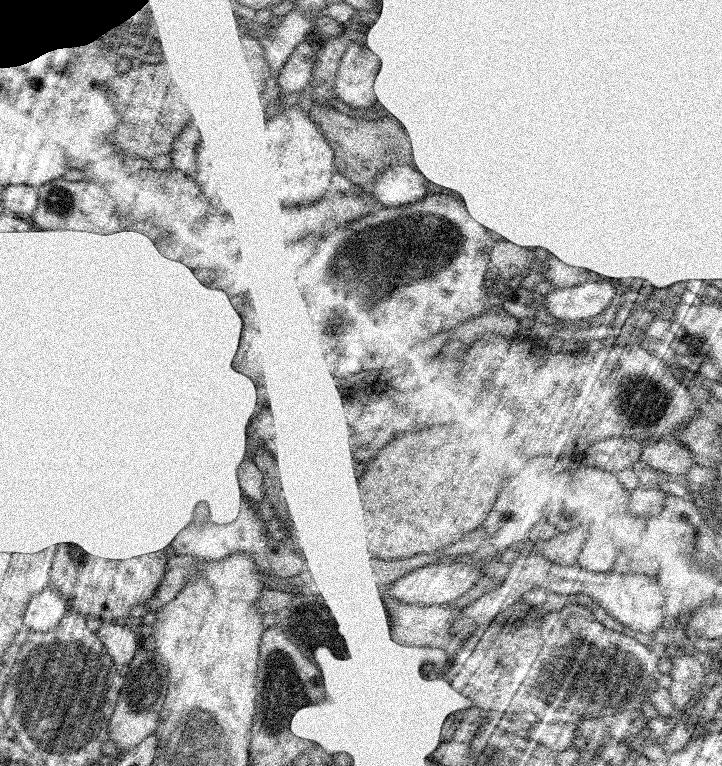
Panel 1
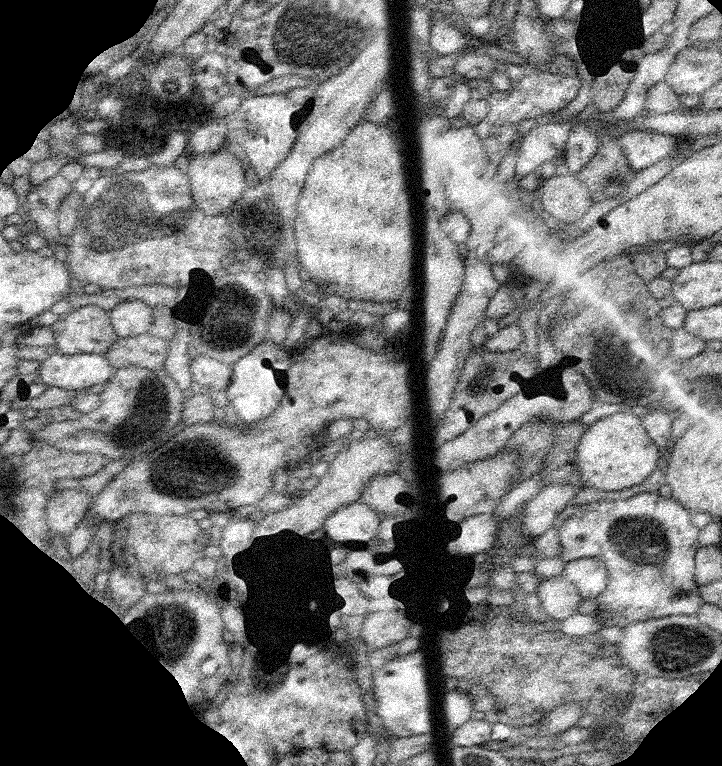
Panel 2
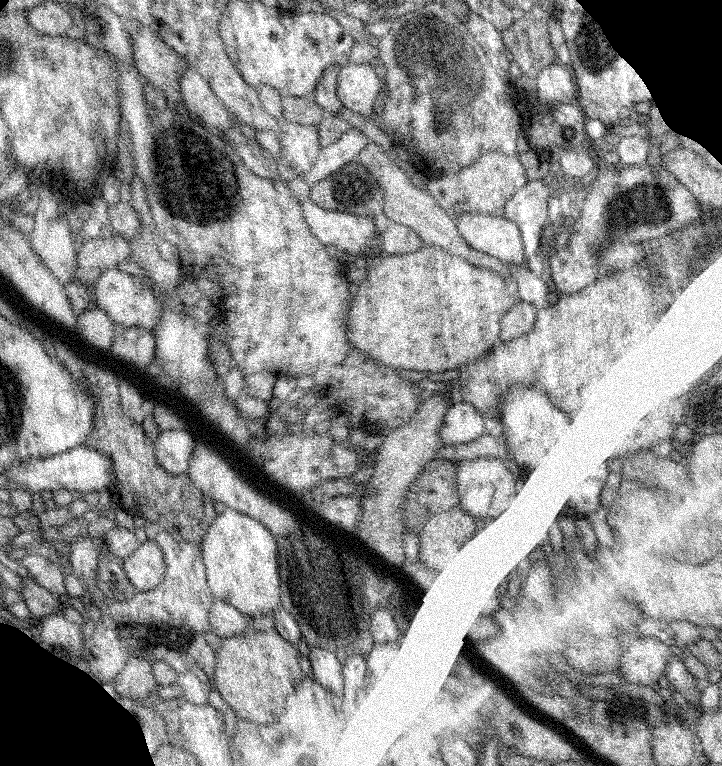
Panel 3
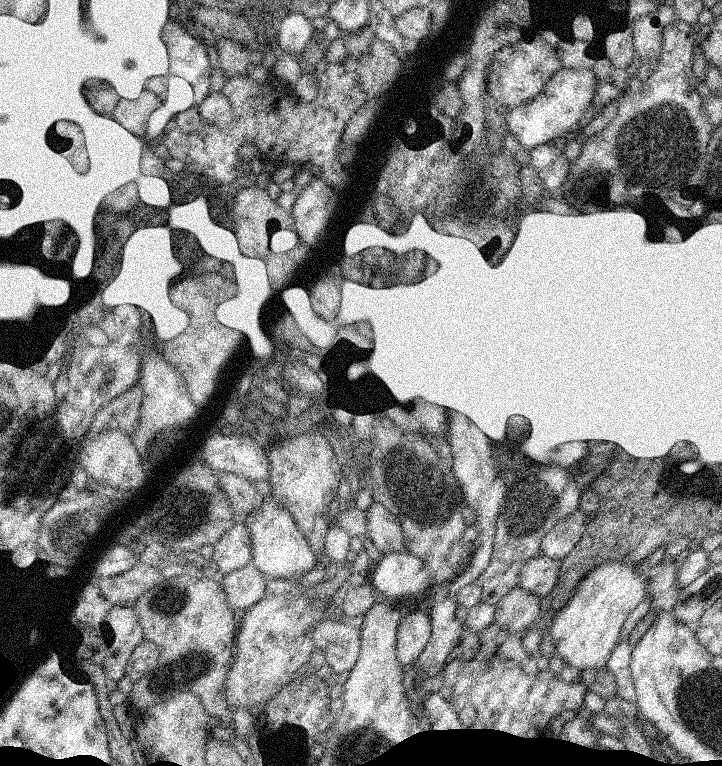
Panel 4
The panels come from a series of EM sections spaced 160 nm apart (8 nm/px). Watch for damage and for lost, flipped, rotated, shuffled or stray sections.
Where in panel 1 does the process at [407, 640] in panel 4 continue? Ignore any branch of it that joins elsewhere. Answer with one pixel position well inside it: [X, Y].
[585, 301]

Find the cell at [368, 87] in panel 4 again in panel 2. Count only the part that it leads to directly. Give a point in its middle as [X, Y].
[610, 85]

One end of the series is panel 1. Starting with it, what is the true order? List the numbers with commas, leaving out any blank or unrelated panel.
1, 3, 2, 4

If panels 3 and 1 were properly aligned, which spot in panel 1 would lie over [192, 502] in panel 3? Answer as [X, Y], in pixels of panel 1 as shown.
[365, 156]

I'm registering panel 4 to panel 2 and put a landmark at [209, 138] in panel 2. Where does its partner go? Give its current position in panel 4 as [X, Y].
[75, 419]

